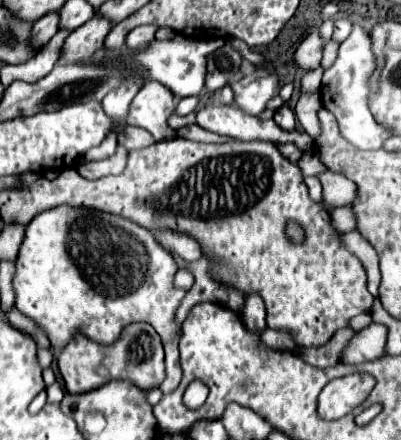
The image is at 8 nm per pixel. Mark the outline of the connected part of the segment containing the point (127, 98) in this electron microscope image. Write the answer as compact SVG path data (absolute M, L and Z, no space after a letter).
M176 35L170 41L158 41L152 39L148 45L130 49L130 47L122 47L122 49L102 49L102 53L92 55L88 61L84 61L86 65L100 65L100 67L116 67L122 73L120 79L120 87L116 87L114 91L110 91L104 97L104 111L112 117L116 117L118 121L124 119L128 105L132 101L132 97L140 91L142 85L150 83L150 81L158 81L164 87L168 87L176 97L190 97L190 95L198 95L204 87L204 75L206 75L206 55L210 55L214 49L222 47L224 39L188 39L184 35Z

